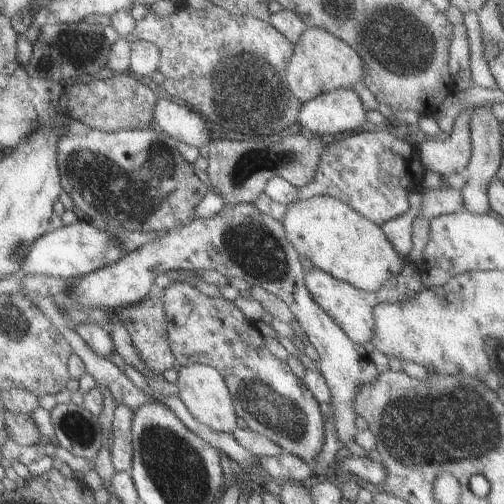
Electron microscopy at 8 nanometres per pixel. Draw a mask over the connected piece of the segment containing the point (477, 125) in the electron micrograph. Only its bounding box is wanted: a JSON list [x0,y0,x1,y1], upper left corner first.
[460,106,502,215]

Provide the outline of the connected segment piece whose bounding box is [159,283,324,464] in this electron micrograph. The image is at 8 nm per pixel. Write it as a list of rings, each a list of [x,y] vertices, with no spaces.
[[[171,283],[166,286],[160,292],[160,301],[164,310],[164,317],[166,318],[166,335],[170,344],[170,351],[173,353],[174,362],[177,365],[188,365],[193,363],[201,363],[202,365],[212,366],[215,370],[219,371],[219,374],[223,377],[226,389],[230,394],[235,414],[242,418],[247,424],[247,429],[256,432],[265,438],[271,440],[275,444],[278,444],[287,453],[291,453],[293,456],[302,458],[307,464],[314,462],[314,458],[319,454],[319,451],[323,446],[323,431],[322,424],[324,423],[323,414],[319,413],[319,405],[317,401],[311,396],[311,393],[307,390],[307,387],[299,380],[290,370],[288,364],[285,361],[277,359],[266,349],[263,344],[263,338],[259,330],[255,326],[255,322],[245,319],[245,316],[233,305],[230,300],[224,299],[223,297],[211,297],[204,293],[201,293],[198,289],[195,289],[194,285],[189,283]]]

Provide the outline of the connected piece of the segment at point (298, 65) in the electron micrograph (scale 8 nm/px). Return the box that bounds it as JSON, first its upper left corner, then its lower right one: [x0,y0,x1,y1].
[283,27,363,103]

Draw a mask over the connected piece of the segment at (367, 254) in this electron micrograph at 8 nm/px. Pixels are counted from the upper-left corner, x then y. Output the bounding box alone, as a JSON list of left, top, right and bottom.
[280,195,406,291]

